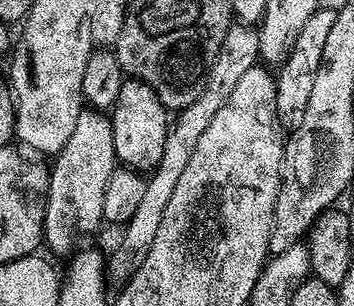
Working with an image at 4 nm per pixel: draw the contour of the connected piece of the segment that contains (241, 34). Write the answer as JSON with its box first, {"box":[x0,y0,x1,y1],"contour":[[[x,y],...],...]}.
{"box":[106,24,258,283],"contour":[[[233,24],[227,29],[227,35],[221,44],[221,52],[209,72],[203,94],[197,96],[197,100],[193,104],[178,111],[176,118],[179,119],[176,122],[174,119],[165,140],[165,152],[161,156],[158,166],[150,171],[147,178],[147,187],[141,205],[122,227],[123,235],[120,236],[111,258],[109,254],[106,259],[108,283],[128,282],[133,276],[133,272],[137,272],[137,268],[141,268],[141,260],[145,260],[145,256],[153,244],[153,236],[157,236],[157,224],[161,224],[161,216],[165,216],[165,204],[169,204],[169,200],[173,196],[173,188],[177,188],[177,180],[181,180],[181,172],[185,172],[185,168],[189,165],[189,156],[193,156],[193,148],[197,148],[197,140],[201,136],[201,132],[205,132],[205,128],[209,128],[213,116],[217,116],[217,112],[221,112],[221,108],[229,100],[229,92],[233,92],[233,87],[237,85],[237,80],[241,80],[241,76],[245,76],[245,72],[249,72],[249,68],[253,68],[258,62],[258,29],[252,28],[250,25]]]}

